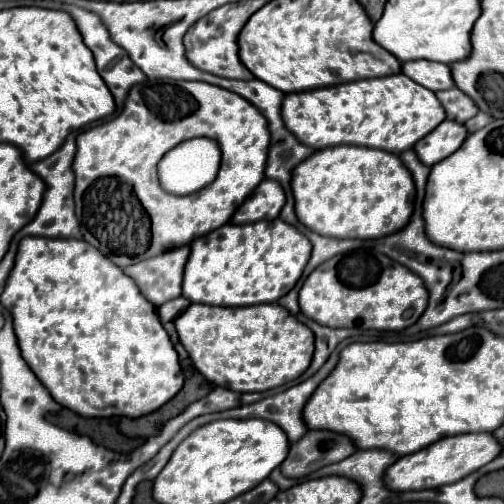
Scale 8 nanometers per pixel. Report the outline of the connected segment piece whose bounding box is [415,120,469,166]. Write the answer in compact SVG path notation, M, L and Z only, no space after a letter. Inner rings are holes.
M445 120L433 132L429 132L429 136L425 136L425 140L415 144L415 152L423 164L433 166L433 164L445 160L447 156L451 156L455 150L459 150L459 146L465 142L467 134L469 132L463 124Z

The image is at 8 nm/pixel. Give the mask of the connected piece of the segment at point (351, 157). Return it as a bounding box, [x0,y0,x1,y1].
[293,146,415,240]

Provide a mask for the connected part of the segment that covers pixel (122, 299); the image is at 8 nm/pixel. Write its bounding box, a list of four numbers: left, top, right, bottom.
[1,238,183,418]

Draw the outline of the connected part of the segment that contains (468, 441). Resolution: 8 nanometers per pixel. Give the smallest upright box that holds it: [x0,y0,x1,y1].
[385,432,501,490]

